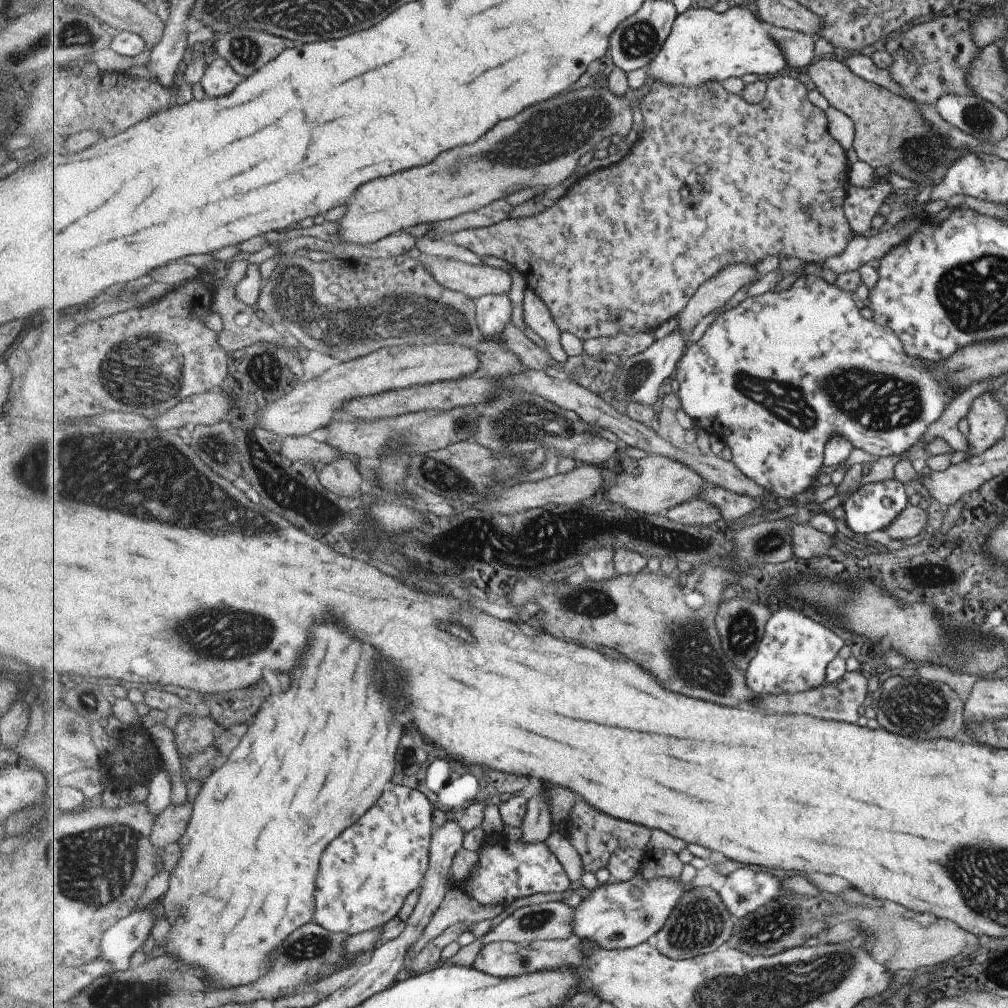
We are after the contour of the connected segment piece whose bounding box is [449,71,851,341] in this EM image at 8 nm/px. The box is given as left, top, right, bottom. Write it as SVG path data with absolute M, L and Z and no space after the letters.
M791 71L777 74L767 81L767 95L763 102L752 105L743 96L730 93L721 83L715 81L708 82L699 88L676 87L653 81L649 92L640 104L644 123L643 133L621 161L610 167L585 174L573 184L565 196L538 215L509 218L490 227L467 229L451 235L449 240L482 257L502 258L516 267L525 277L527 288L534 290L535 294L547 305L560 331L576 334L584 341L599 337L616 337L622 334L636 335L659 328L663 322L683 312L692 296L704 282L732 264L755 266L765 256L781 254L781 256L800 258L811 267L820 265L827 259L841 255L849 242L848 236L851 230L843 214L843 197L847 190L847 158L845 158L846 150L827 132L826 116L823 110L817 110L811 104L808 89L809 84L802 74Z

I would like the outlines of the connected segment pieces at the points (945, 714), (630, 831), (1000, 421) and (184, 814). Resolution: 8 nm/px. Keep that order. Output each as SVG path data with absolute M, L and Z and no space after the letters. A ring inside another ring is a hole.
M900 675L888 677L881 685L879 698L873 703L875 720L882 729L919 740L952 739L962 730L962 700L939 681L928 681Z
M579 800L573 807L572 815L566 824L566 831L570 844L580 855L583 870L597 872L607 868L611 854L619 847L645 848L651 840L653 830L649 830L647 826L639 826L639 824L612 817L585 800Z
M988 391L971 402L965 419L968 422L967 451L973 456L985 452L1004 436L1006 413Z
M184 801L181 805L170 803L157 816L152 832L152 841L157 848L167 848L174 842L182 840L182 836L190 825L193 809L194 805L191 802Z

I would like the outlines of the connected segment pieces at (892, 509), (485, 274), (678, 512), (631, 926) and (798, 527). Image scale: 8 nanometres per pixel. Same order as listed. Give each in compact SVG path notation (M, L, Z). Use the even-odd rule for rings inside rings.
M895 479L860 486L842 504L843 522L863 535L885 529L908 505L908 495L903 484Z
M427 257L428 271L445 288L466 294L478 301L485 295L511 292L511 274L487 265L472 265L455 258Z
M695 498L673 507L667 512L667 516L668 519L684 525L704 524L709 526L709 524L715 524L719 518L722 518L722 512L714 504Z
M641 874L628 881L600 885L575 909L575 934L595 941L603 949L628 949L646 943L665 926L671 913L688 890L699 885L698 878L686 885L679 879L661 877L647 880Z
M811 523L794 524L792 528L792 547L796 558L827 556L833 546L833 539L818 531Z

